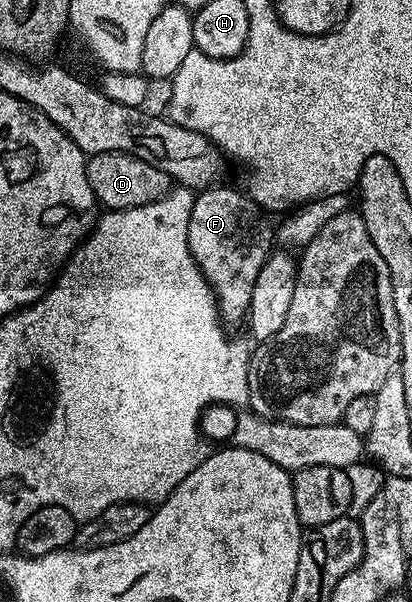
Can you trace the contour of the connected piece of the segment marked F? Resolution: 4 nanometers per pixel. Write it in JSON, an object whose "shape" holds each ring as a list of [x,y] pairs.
{"shape":[[[210,186],[194,196],[187,237],[192,257],[216,295],[222,322],[231,325],[246,318],[251,290],[271,246],[267,234],[254,237],[251,231],[259,223],[256,204],[231,187],[219,186]]]}

